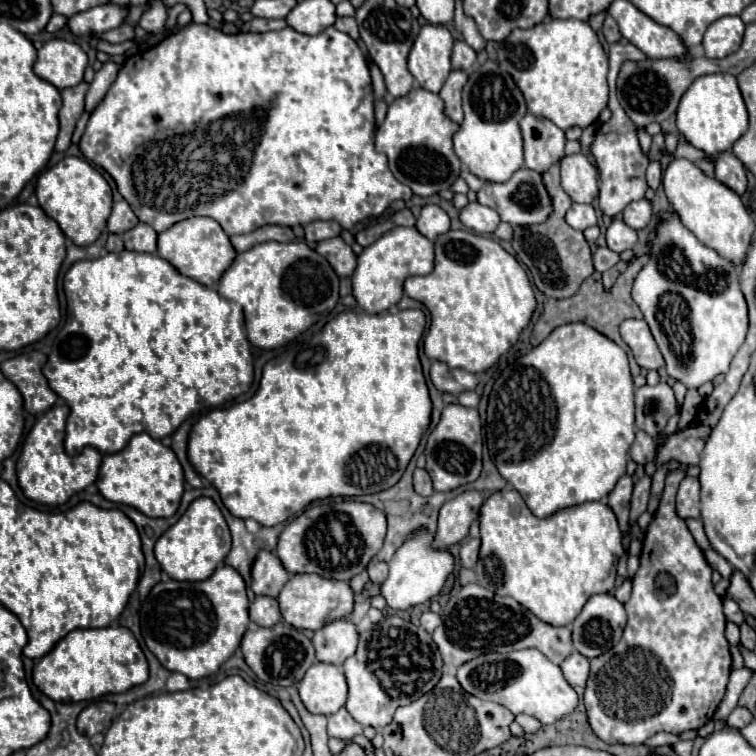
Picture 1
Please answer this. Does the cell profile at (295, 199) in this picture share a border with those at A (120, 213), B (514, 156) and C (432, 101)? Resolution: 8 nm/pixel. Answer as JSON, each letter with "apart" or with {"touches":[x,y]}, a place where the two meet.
{"A":{"touches":[132,209]},"B":"apart","C":{"touches":[389,168]}}

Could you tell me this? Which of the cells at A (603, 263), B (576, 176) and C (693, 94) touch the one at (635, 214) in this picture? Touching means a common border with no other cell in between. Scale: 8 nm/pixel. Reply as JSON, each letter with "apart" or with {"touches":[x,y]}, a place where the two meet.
{"A":"apart","B":"apart","C":"apart"}

